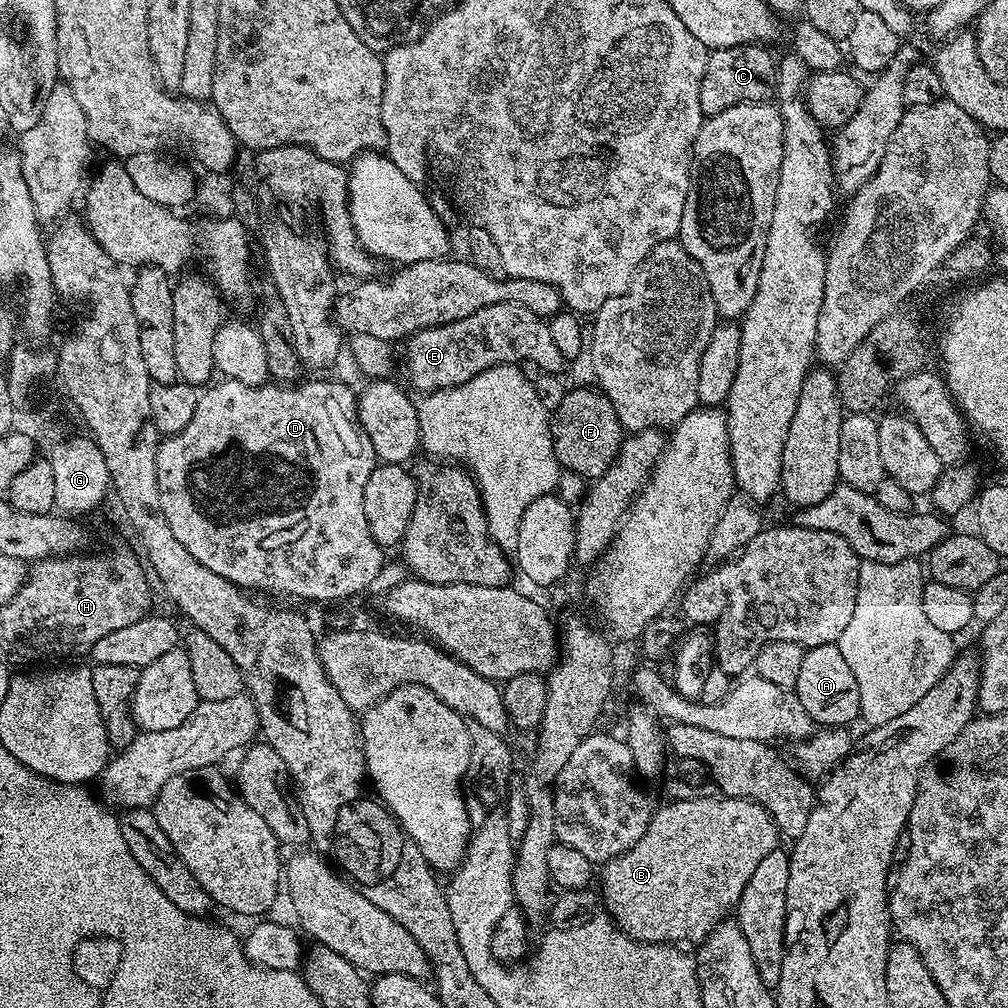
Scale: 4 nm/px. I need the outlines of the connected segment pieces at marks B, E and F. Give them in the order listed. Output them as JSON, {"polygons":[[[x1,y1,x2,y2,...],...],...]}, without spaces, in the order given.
{"polygons":[[[697,794,689,800,672,800,661,808,659,805,653,811,650,826,646,826,646,834,642,834,626,854,615,856,603,865,603,907,617,928,631,940,640,940,643,944,675,945,684,942,680,940,703,942,714,926,733,915,754,869,766,854,777,848,776,823,762,805,733,796,716,796]],[[495,304,486,306,470,318,423,328,407,337,408,376,421,393,438,392,442,388,457,388,470,378,493,368,496,364,511,364,524,359,535,361,541,372,565,371,562,350,554,342,548,329,548,320,526,310,521,304]],[[592,386,572,387,565,391,558,410,550,414,552,449,561,469,585,478,595,478,601,476,616,460,626,433,622,422,618,422,618,414,614,414,610,398,606,398,603,392]]]}

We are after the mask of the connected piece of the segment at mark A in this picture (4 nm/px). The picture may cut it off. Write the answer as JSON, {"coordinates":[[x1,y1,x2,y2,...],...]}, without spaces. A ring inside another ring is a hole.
{"coordinates":[[839,643,814,646,805,651,794,691,806,714,810,714,813,725,848,726,851,720,860,720,858,682,854,679,846,658,842,658]]}

